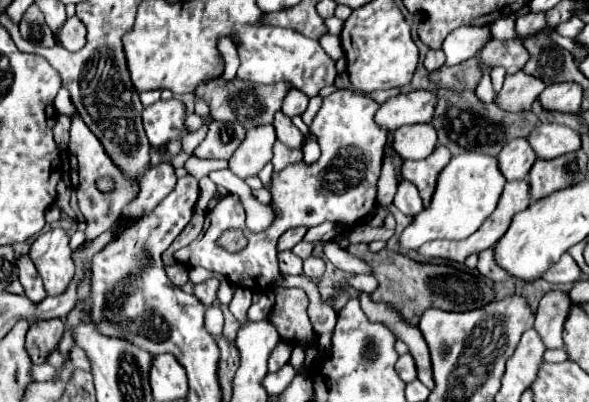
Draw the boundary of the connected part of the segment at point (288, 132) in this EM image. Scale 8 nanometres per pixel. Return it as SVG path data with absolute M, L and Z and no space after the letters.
M278 111L276 115L274 115L274 129L276 129L276 137L284 143L284 145L288 145L288 147L294 147L294 149L300 149L302 147L302 141L304 141L304 137L302 137L302 133L294 127L294 123L290 121L290 117L286 117L282 111Z

